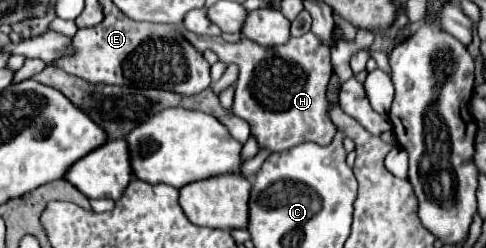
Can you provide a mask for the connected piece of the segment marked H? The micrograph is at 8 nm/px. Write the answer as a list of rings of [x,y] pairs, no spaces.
[[[178,27],[178,31],[182,37],[186,37],[186,41],[192,43],[196,51],[212,49],[220,61],[236,63],[240,67],[240,75],[234,89],[232,111],[236,117],[244,119],[250,125],[250,133],[258,141],[258,149],[268,149],[274,153],[274,151],[292,149],[306,141],[318,145],[328,145],[332,141],[336,133],[336,125],[332,125],[332,119],[328,117],[328,101],[326,101],[326,85],[332,75],[330,47],[324,45],[312,31],[308,31],[302,37],[290,37],[288,45],[278,45],[272,49],[264,45],[256,45],[254,41],[246,41],[244,37],[240,43],[226,43],[222,37],[202,37],[202,35],[188,33],[184,27]]]

